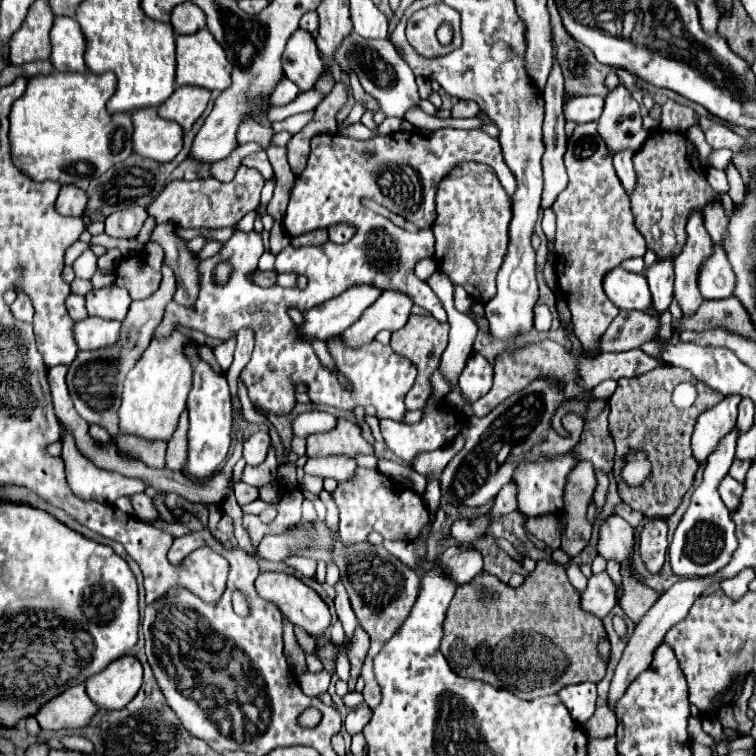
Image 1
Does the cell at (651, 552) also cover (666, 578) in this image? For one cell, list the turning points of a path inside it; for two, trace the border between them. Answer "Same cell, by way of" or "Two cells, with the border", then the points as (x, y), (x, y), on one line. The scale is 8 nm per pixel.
Two cells, with the border (643, 529), (640, 534), (640, 556), (646, 569), (656, 574), (660, 572), (664, 566), (665, 559), (668, 558)

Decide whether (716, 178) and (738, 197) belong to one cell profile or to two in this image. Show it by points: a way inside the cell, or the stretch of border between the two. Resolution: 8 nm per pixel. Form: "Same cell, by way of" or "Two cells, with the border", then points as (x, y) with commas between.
Two cells, with the border (725, 171), (729, 183), (729, 191), (727, 193)

